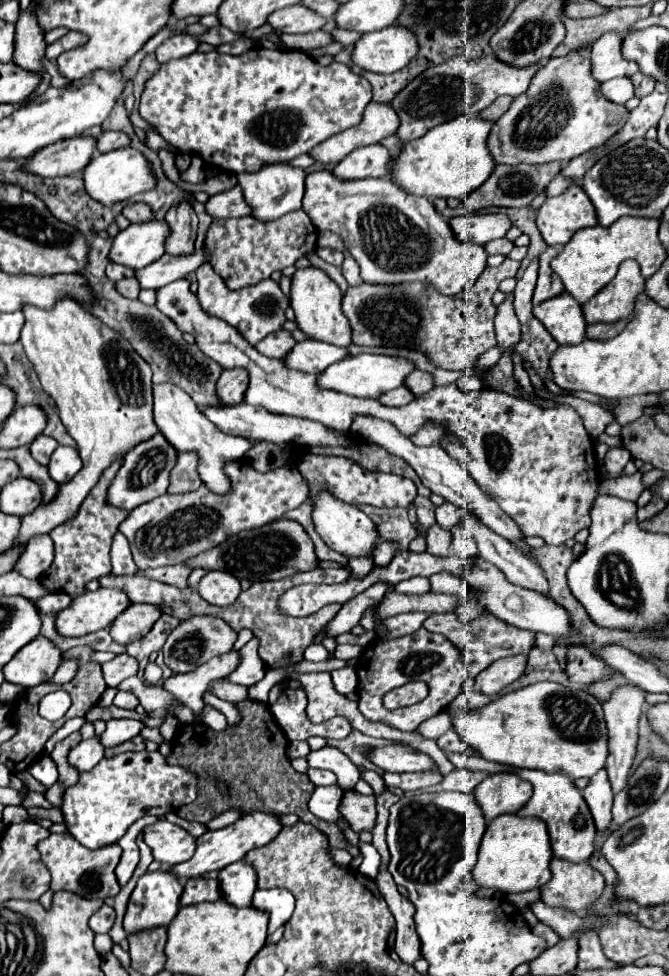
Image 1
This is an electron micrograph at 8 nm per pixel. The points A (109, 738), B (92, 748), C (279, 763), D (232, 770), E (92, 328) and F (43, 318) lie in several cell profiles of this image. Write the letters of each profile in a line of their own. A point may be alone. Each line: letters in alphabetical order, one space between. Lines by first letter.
A
B
C D
E F

